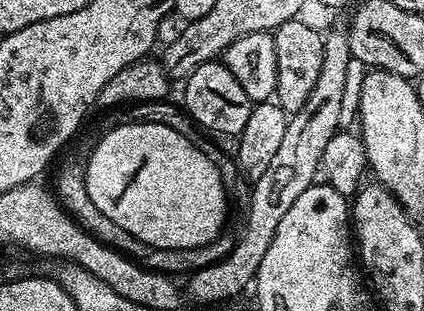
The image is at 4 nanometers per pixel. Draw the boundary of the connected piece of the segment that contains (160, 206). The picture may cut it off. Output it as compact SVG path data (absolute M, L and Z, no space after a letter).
M132 122L106 130L85 162L85 188L91 204L95 204L107 220L119 224L154 250L199 248L222 237L229 202L221 181L221 169L213 159L195 148L187 136L175 132L175 128L167 128L167 124Z

